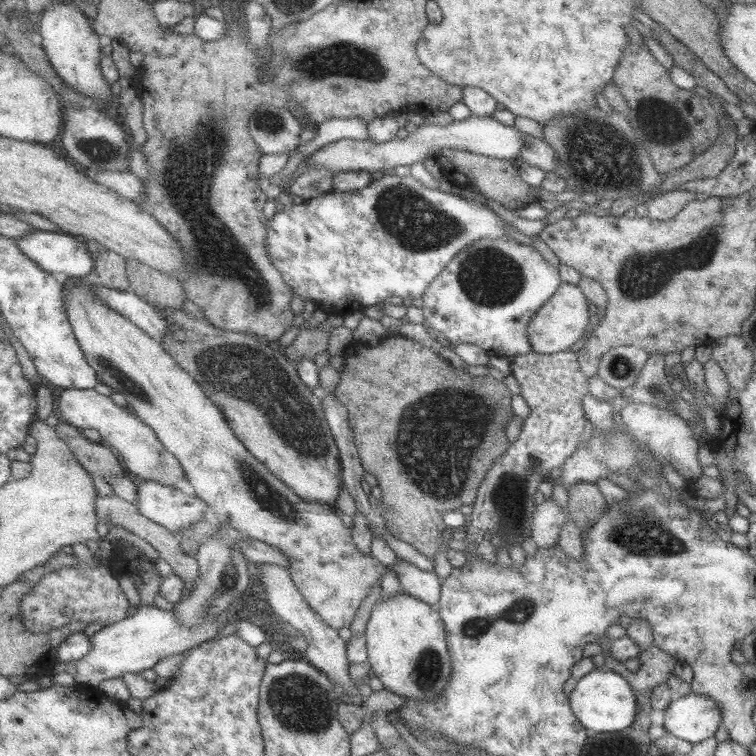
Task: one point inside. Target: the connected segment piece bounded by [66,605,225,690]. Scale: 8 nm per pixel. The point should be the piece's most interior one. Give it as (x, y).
(134, 645)

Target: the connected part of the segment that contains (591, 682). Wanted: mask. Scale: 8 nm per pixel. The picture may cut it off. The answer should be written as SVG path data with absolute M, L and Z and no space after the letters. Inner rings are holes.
M613 666L596 668L585 674L569 692L569 707L573 716L595 733L617 733L630 726L636 708L635 697L621 669Z

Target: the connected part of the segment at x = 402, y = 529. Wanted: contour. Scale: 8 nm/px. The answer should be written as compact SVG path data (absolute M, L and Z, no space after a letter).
M394 334L385 339L377 346L355 343L344 354L346 367L342 371L342 379L335 392L336 397L348 408L350 425L355 434L356 445L362 458L365 470L373 474L379 481L382 490L383 511L381 515L385 519L385 527L393 536L409 542L419 553L427 558L434 557L437 549L445 547L448 550L448 542L452 538L459 538L459 533L453 528L447 528L442 523L442 514L446 510L459 509L461 505L471 505L476 500L477 489L485 478L486 470L490 467L493 459L496 459L507 448L508 442L503 429L508 419L513 415L510 409L510 390L493 377L472 376L465 373L461 368L456 369L447 361L435 355L431 349L422 346L419 342L411 340L400 334Z

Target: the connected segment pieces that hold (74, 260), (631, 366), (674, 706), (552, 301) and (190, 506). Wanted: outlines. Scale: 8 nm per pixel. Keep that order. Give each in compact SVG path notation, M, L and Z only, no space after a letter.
M38 230L18 239L19 248L47 272L84 277L95 268L88 243L65 232Z
M614 346L599 359L595 375L618 391L628 389L639 378L647 359L648 352L640 346Z
M703 695L673 697L663 712L663 728L675 738L695 744L713 737L720 723L720 712L717 703Z
M561 282L555 293L544 305L541 305L529 319L525 336L531 345L531 351L539 354L551 354L565 351L582 337L589 320L589 308L583 293L576 285Z
M135 479L138 509L173 533L181 533L198 523L207 504L196 494L157 481Z

